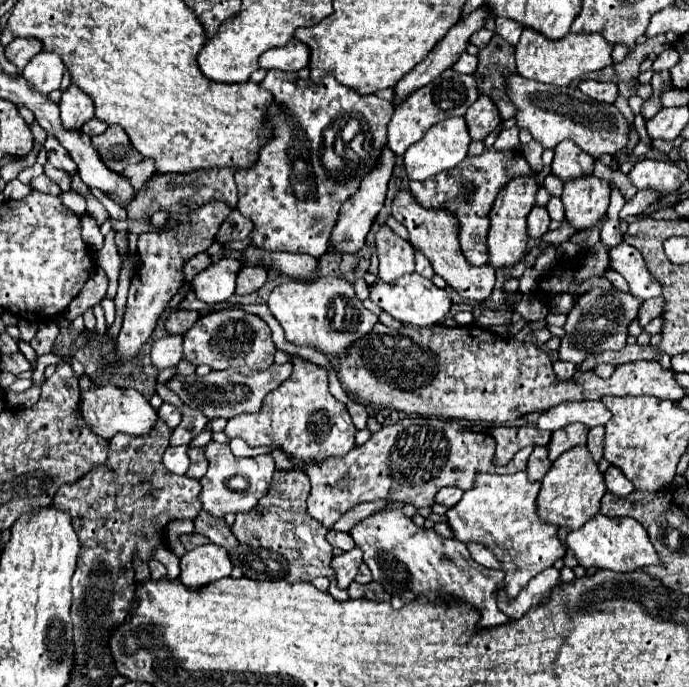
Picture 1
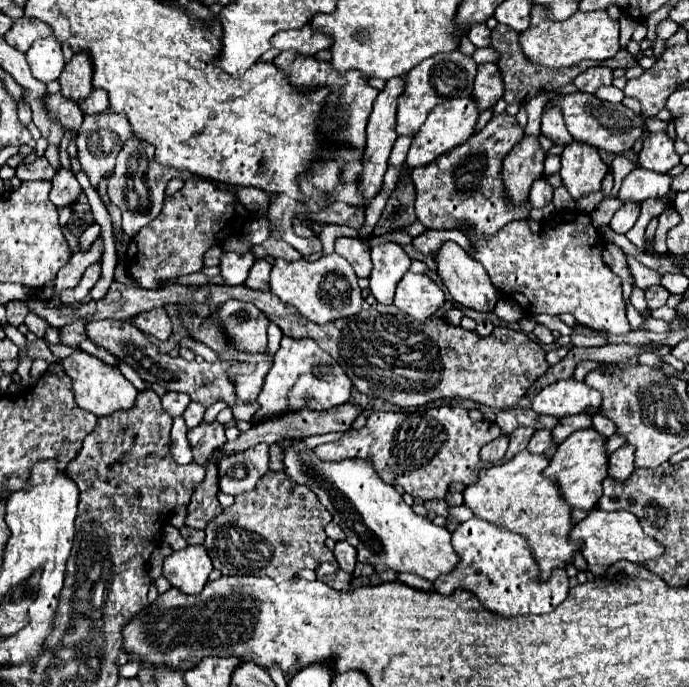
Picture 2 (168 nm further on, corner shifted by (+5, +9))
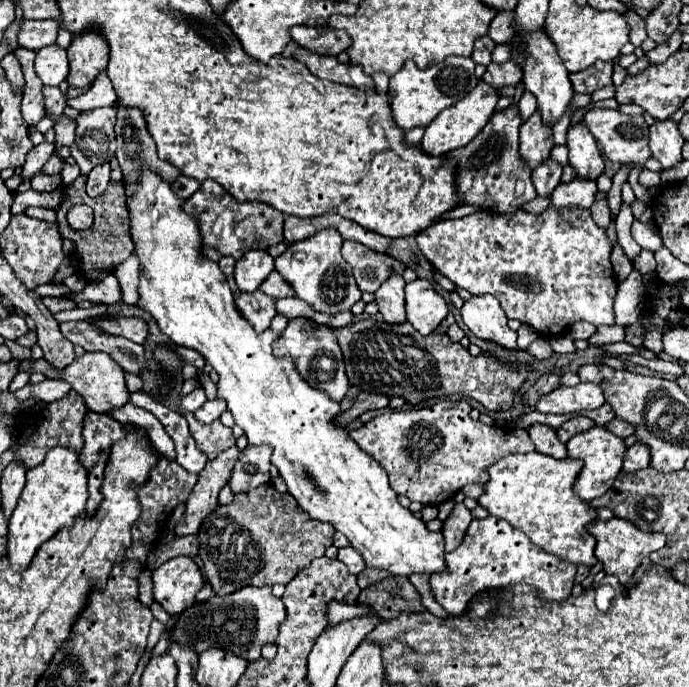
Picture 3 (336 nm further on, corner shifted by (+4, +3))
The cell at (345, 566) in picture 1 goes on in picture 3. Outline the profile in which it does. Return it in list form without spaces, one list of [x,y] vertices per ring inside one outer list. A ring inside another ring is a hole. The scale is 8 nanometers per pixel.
[[[341,548],[337,560],[341,560],[341,562],[349,568],[351,574],[359,574],[359,572],[365,568],[365,562],[363,562],[361,554],[355,552],[353,548]]]

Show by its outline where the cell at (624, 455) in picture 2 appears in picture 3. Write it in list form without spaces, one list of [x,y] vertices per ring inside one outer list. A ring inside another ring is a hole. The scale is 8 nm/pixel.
[[[635,442],[635,444],[627,450],[623,470],[627,470],[627,472],[639,472],[639,470],[647,468],[649,462],[651,462],[651,452],[649,452],[647,444]]]

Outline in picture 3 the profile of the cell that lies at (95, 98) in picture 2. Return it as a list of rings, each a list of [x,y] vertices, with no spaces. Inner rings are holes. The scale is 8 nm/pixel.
[[[103,70],[95,78],[95,82],[93,82],[93,86],[91,86],[91,90],[87,94],[77,96],[77,98],[71,98],[71,96],[65,94],[65,100],[67,100],[67,104],[71,108],[77,108],[79,112],[83,112],[83,110],[93,110],[93,108],[113,106],[113,102],[117,100],[117,94],[115,94],[115,90],[111,86],[111,80],[107,78],[107,72]]]

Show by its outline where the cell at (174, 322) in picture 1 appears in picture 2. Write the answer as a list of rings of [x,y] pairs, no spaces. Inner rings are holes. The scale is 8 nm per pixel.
[[[156,308],[156,310],[150,310],[150,312],[140,312],[136,316],[136,326],[142,332],[152,334],[160,340],[166,340],[172,332],[172,322],[170,322],[170,316],[166,314],[164,308]]]

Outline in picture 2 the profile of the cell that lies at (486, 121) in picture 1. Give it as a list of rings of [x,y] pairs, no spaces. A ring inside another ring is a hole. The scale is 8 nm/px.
[[[494,64],[478,66],[472,98],[480,112],[492,108],[502,98],[502,80],[498,80],[498,68],[494,68]]]

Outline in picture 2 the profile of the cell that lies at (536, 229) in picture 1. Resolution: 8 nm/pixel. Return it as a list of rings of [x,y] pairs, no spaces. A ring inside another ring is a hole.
[[[538,180],[532,190],[530,190],[530,206],[532,208],[544,208],[550,204],[552,200],[552,192],[554,188],[550,188],[550,184],[546,184],[546,180]]]

